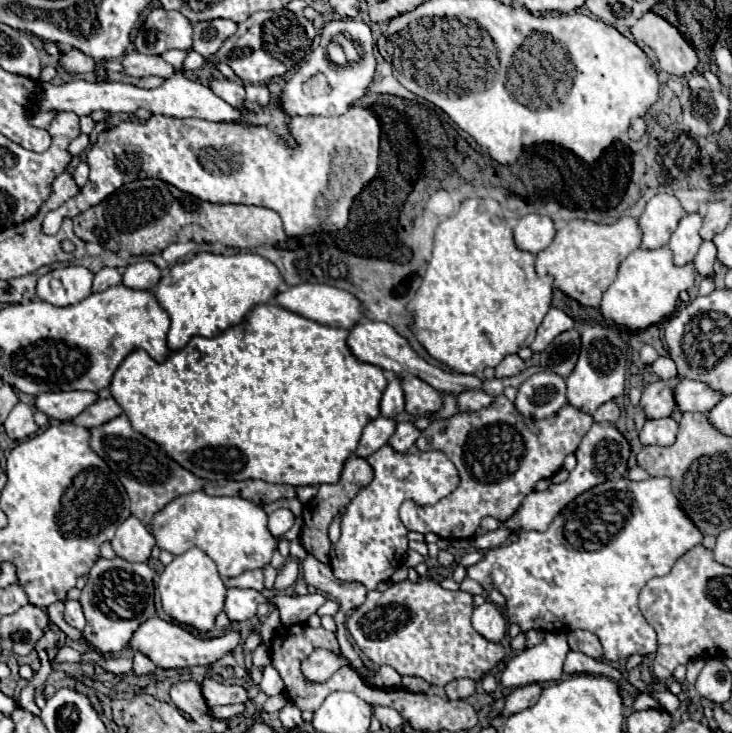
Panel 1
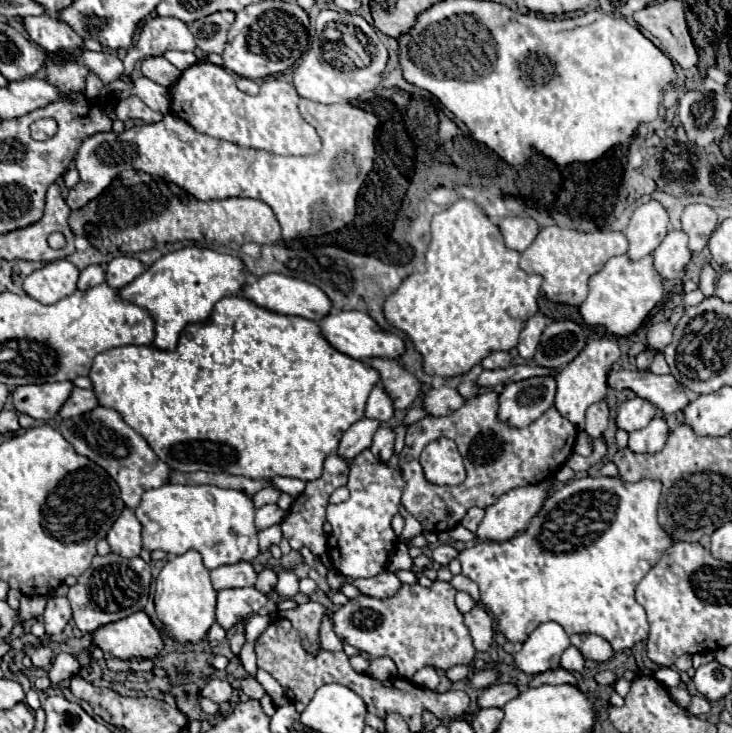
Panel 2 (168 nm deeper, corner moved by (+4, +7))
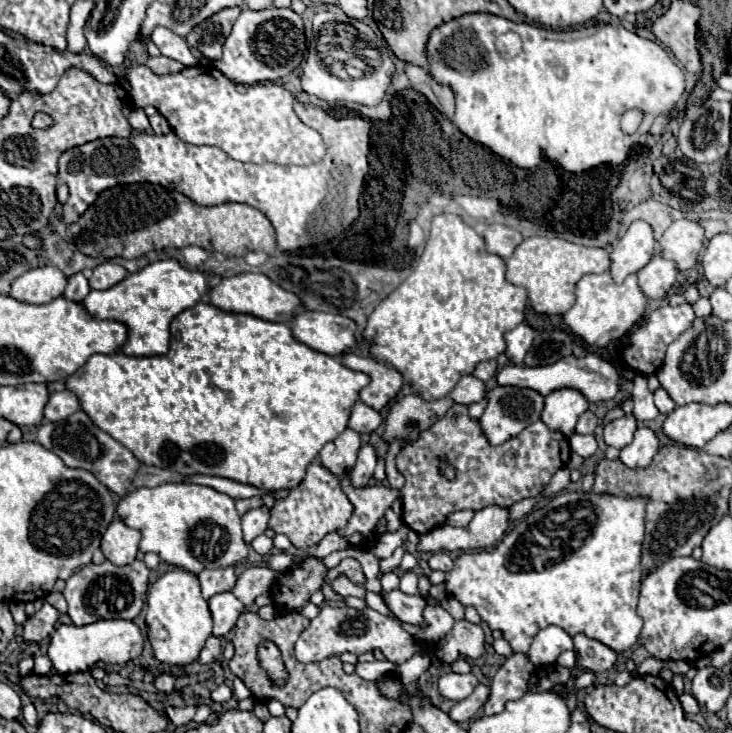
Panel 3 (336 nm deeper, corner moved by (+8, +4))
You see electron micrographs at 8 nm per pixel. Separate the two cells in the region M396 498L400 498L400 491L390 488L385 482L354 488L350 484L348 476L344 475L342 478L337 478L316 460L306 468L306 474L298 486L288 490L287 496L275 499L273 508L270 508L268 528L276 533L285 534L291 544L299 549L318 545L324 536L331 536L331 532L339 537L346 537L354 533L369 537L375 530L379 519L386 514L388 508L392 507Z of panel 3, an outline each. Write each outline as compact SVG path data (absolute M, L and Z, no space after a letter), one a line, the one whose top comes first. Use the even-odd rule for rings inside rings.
M316 460L306 468L306 474L298 486L288 490L287 496L275 499L273 508L270 508L268 528L276 533L285 534L295 548L305 549L318 545L324 536L331 536L331 532L335 535L338 530L347 527L352 514L353 506L345 491L342 490L340 478L333 476L327 468Z
M344 475L340 483L353 506L353 514L347 527L337 531L339 537L354 533L371 536L379 519L392 507L394 500L400 498L400 491L390 488L385 482L354 488L349 477Z

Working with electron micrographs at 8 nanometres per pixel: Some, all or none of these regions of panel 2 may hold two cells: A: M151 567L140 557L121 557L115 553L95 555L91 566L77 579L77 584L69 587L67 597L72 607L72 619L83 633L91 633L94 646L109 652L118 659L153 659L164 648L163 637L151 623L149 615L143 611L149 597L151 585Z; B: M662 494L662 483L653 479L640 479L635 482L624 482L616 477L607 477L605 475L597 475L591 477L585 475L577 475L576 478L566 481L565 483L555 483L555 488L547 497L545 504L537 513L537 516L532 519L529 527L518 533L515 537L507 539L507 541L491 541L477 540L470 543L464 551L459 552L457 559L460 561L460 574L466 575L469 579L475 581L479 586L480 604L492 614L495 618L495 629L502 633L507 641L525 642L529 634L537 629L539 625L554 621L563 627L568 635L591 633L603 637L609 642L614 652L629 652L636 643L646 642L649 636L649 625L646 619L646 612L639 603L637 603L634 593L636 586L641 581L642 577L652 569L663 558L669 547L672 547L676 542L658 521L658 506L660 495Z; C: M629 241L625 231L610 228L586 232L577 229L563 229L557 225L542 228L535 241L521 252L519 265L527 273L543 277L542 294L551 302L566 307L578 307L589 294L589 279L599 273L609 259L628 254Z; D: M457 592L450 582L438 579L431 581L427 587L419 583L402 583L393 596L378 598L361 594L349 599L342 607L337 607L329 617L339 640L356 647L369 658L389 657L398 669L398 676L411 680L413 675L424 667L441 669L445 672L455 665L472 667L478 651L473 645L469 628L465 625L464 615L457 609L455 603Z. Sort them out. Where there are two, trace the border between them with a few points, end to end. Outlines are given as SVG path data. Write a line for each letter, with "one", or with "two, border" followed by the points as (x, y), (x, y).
A: two, border (142, 610), (137, 610), (123, 618), (100, 626), (91, 633)
B: one
C: one
D: one

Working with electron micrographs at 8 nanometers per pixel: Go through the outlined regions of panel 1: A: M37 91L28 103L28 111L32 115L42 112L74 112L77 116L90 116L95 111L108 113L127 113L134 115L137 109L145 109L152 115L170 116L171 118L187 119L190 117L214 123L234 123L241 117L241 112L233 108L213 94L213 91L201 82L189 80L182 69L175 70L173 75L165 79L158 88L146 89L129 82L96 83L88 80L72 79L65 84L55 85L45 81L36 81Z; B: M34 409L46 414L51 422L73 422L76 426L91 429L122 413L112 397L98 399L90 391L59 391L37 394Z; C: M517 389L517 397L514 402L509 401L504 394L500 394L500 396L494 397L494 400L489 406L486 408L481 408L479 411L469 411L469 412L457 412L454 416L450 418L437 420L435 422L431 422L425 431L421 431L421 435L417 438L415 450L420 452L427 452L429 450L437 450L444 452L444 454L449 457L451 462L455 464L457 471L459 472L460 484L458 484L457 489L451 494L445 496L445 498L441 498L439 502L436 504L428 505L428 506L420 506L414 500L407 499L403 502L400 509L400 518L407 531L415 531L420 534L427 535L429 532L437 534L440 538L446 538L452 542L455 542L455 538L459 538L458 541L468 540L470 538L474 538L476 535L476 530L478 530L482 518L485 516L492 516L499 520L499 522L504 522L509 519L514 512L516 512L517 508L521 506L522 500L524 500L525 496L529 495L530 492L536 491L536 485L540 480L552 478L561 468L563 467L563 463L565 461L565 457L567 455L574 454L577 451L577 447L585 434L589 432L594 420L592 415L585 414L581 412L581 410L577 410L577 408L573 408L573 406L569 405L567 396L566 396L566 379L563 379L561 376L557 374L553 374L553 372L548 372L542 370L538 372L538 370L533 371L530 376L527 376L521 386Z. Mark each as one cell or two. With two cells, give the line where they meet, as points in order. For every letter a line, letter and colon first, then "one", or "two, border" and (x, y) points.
A: one
B: two, border (98, 399), (85, 407), (71, 421)
C: two, border (514, 402), (514, 407), (518, 411), (526, 417), (535, 419), (548, 417), (567, 403)

